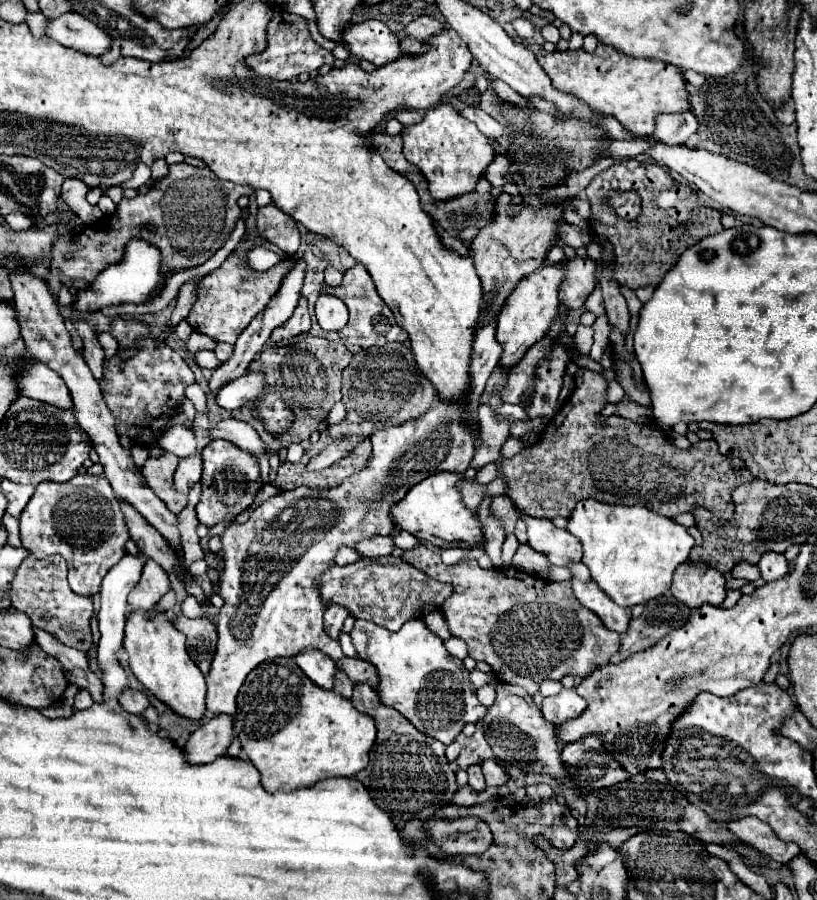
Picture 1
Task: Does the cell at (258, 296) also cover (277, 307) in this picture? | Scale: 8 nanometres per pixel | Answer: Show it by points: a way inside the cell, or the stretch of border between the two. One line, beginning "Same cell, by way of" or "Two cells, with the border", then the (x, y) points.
Two cells, with the border (234, 346), (239, 335), (267, 306), (273, 295), (277, 294), (283, 277), (285, 277), (286, 272), (290, 271), (292, 261)

